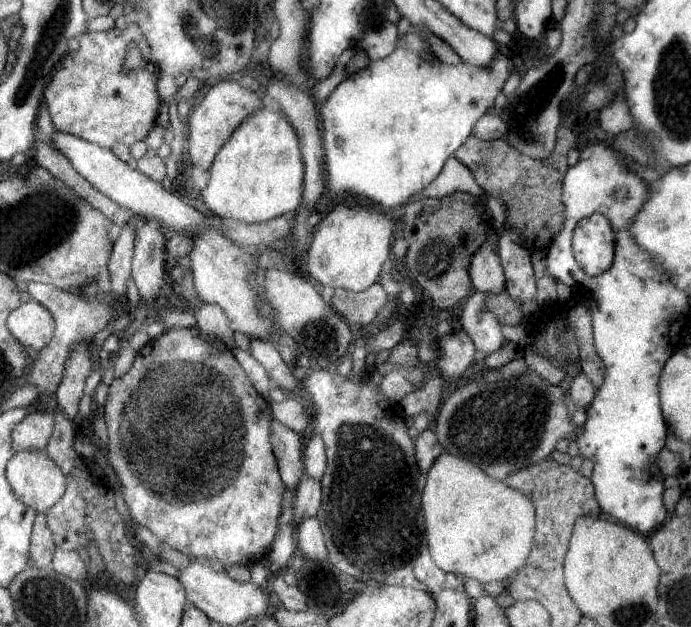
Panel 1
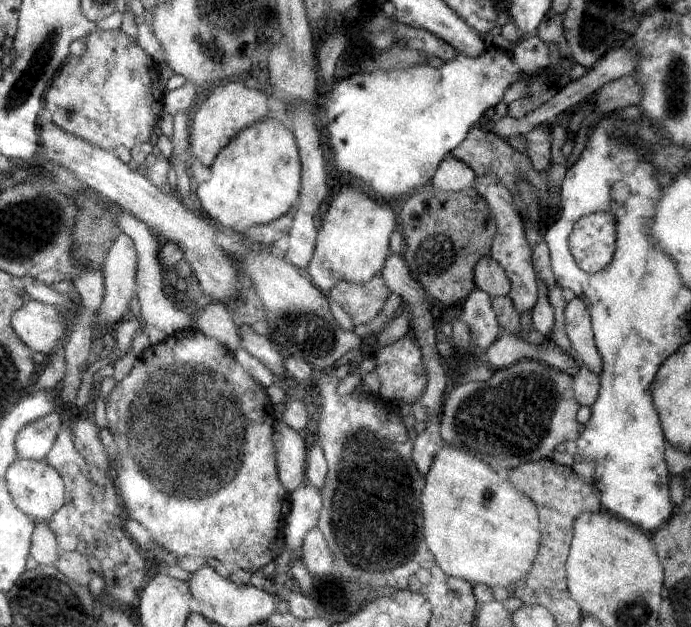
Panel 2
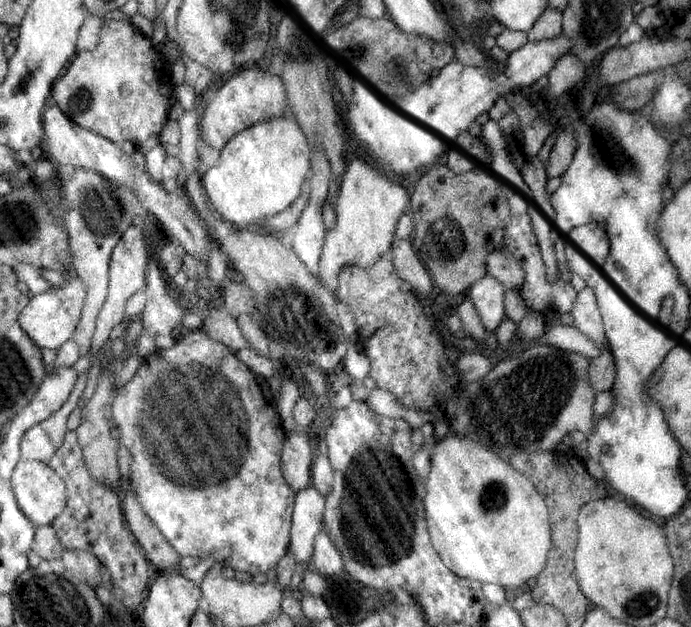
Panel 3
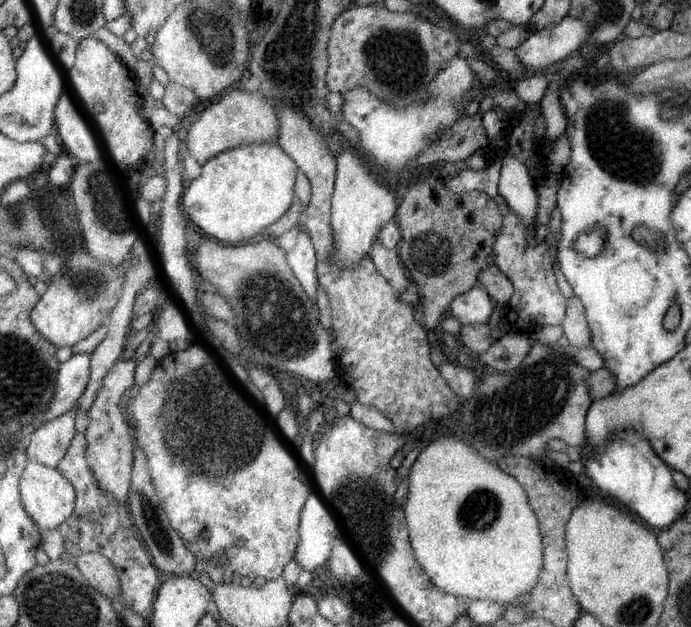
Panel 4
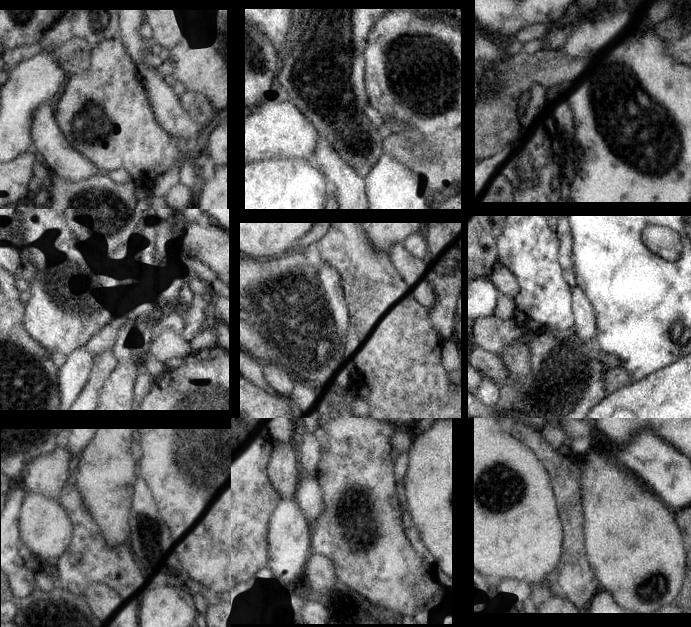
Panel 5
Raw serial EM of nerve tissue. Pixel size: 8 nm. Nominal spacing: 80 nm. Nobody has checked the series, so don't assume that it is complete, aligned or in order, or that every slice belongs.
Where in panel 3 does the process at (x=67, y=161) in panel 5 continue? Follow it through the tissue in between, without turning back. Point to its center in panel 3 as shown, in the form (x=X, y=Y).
(x=67, y=143)

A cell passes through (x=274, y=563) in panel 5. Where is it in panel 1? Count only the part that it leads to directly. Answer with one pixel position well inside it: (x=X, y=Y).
(x=307, y=497)

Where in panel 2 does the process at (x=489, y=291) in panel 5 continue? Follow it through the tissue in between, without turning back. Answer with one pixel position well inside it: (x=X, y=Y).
(x=478, y=313)

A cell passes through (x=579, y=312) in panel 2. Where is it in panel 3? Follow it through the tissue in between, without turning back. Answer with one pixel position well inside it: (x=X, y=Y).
(x=586, y=314)

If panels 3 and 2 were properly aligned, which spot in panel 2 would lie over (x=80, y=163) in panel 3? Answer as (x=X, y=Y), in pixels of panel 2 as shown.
(x=74, y=171)

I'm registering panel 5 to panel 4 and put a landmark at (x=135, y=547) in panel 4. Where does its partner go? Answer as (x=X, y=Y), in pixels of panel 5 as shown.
(x=135, y=572)

